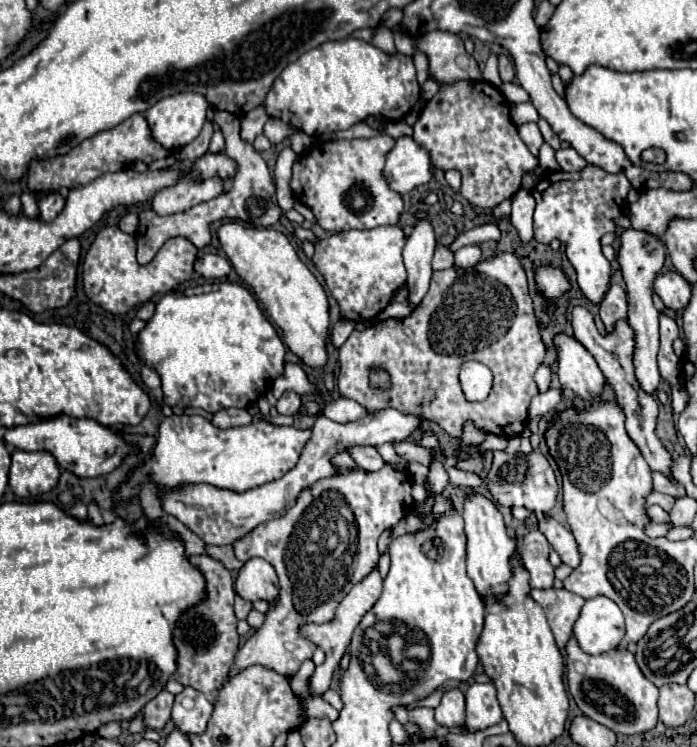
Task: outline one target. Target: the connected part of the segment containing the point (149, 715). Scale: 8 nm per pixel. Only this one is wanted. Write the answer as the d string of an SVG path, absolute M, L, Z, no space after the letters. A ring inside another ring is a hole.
M162 690L156 698L152 698L144 706L144 722L146 722L146 728L162 730L166 726L166 722L170 720L172 702L174 702L174 696L170 692L166 692L166 690Z

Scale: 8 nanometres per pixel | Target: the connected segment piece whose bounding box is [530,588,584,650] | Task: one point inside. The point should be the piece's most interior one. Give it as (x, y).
(560, 606)

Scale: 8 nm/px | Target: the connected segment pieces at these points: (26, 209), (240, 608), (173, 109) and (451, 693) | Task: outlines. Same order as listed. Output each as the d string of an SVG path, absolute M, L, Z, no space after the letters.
M22 194L20 200L22 200L22 214L28 216L28 218L38 218L38 204L36 204L36 198L34 198L32 194Z
M236 596L236 602L234 602L234 612L236 612L236 618L238 620L244 620L248 616L248 612L252 610L252 604L240 596Z
M172 94L172 96L156 102L156 106L152 106L144 114L144 118L150 126L152 140L162 144L166 150L178 150L178 148L190 144L200 134L200 130L206 122L206 110L208 110L208 102L202 94Z
M458 688L446 690L436 708L436 722L446 728L464 724L464 694Z

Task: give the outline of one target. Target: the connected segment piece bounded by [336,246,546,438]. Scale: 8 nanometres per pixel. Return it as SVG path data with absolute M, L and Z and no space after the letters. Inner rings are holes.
M446 246L436 248L430 290L410 316L404 320L384 320L364 330L354 330L348 336L340 346L338 392L364 406L368 414L382 408L424 412L426 420L440 424L454 438L460 436L466 420L474 420L476 426L490 434L512 438L526 426L530 400L538 394L534 372L546 354L526 274L510 252L478 262L468 270L452 268L452 258ZM468 360L482 362L493 374L493 387L484 402L472 404L460 390L458 370ZM372 366L390 372L390 390L372 390L368 386L368 368Z

